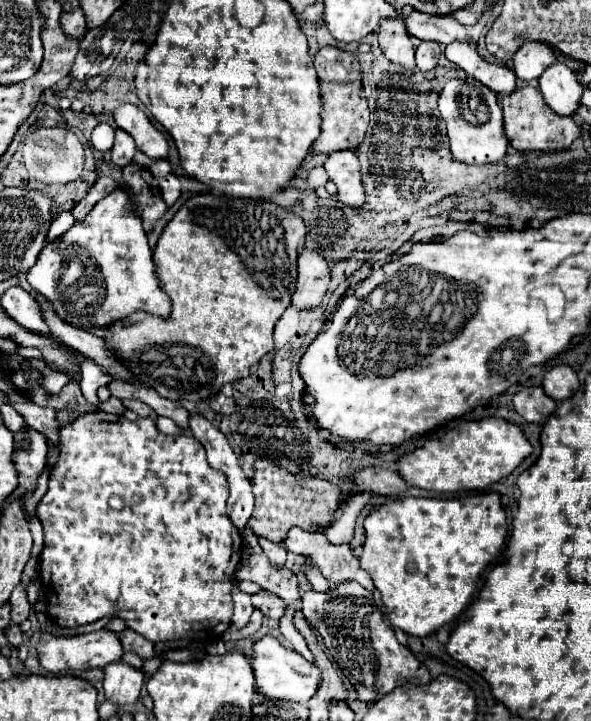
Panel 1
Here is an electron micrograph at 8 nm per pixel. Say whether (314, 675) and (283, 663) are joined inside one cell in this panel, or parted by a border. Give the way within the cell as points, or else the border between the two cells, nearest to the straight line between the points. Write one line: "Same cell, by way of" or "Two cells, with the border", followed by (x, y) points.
Same cell, by way of (315, 677), (298, 681)

